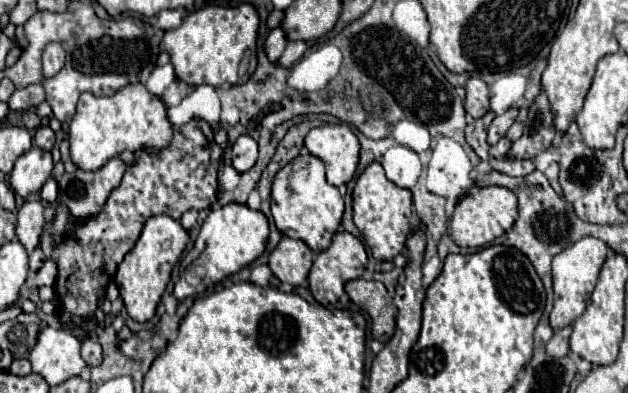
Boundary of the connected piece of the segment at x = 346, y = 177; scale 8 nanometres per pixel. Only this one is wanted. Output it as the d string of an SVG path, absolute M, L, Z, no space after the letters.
M346 124L312 128L306 134L304 146L326 164L326 178L332 186L348 184L354 178L360 142Z

